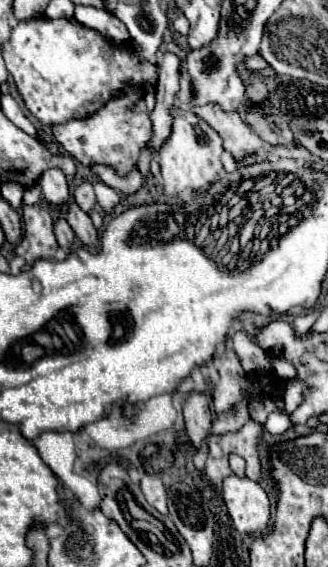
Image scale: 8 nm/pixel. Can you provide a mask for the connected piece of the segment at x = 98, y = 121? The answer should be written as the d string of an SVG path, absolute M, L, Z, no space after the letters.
M126 89L122 97L108 101L94 115L54 125L52 133L58 145L62 145L62 149L78 159L82 165L90 167L94 163L104 163L114 167L120 175L126 175L136 167L140 151L152 139L152 123L144 105L144 95L136 89Z

